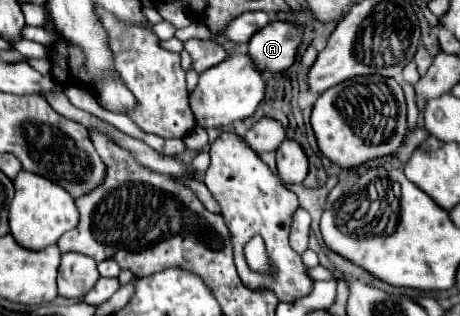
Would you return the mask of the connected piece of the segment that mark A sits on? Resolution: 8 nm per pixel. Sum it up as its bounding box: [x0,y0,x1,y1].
[246,21,300,71]

